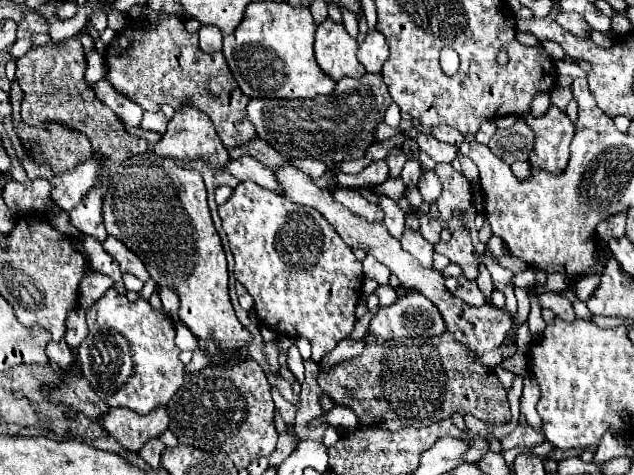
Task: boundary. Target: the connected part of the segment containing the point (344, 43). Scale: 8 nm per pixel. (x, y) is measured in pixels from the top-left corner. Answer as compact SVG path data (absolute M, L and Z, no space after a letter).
M325 19L315 33L315 59L321 71L339 81L341 77L361 79L365 69L357 61L357 39L353 39L343 25Z

